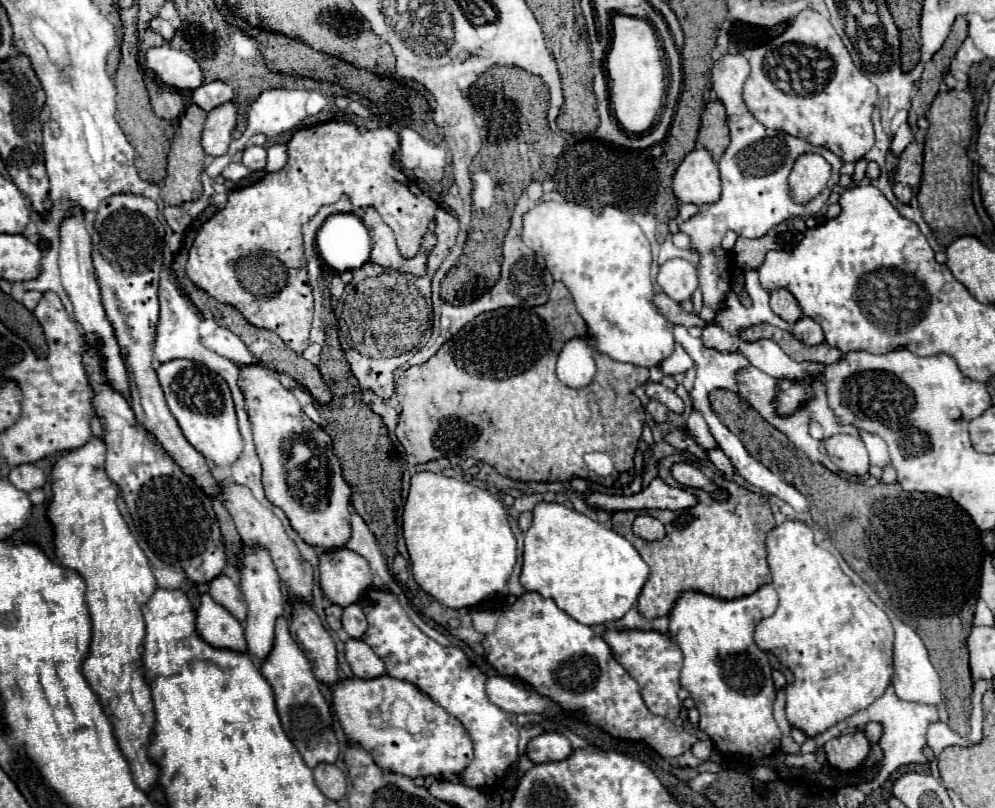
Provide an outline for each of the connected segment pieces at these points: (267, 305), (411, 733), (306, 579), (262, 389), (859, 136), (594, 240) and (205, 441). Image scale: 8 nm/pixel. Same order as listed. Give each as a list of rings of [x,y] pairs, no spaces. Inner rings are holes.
[[[329,121],[295,131],[291,141],[287,143],[288,159],[285,167],[265,175],[261,181],[257,181],[251,187],[231,191],[227,205],[217,215],[213,215],[207,223],[203,223],[201,231],[197,233],[197,239],[193,241],[193,247],[189,249],[189,261],[185,267],[187,277],[217,301],[229,303],[235,309],[239,309],[241,315],[251,325],[275,331],[285,341],[287,347],[291,347],[297,355],[301,355],[309,345],[309,329],[313,320],[313,294],[311,285],[307,281],[301,225],[307,223],[323,205],[335,203],[345,193],[349,195],[353,205],[373,205],[379,211],[383,221],[397,235],[397,247],[403,257],[415,257],[419,253],[421,239],[427,233],[427,223],[431,219],[437,221],[437,229],[435,229],[437,243],[427,257],[427,275],[425,277],[405,275],[423,293],[425,301],[431,301],[433,273],[439,269],[439,265],[455,245],[455,237],[459,233],[459,221],[451,213],[441,209],[429,195],[425,195],[415,183],[411,183],[401,169],[393,165],[393,153],[397,149],[399,149],[399,137],[389,127],[361,133],[353,123]]]
[[[381,675],[375,679],[359,679],[359,677],[343,679],[331,687],[331,701],[333,701],[335,715],[339,713],[339,723],[345,735],[349,737],[349,741],[359,743],[381,769],[411,779],[433,775],[449,783],[459,783],[459,775],[473,759],[473,741],[465,731],[463,723],[457,717],[449,715],[441,705],[431,701],[431,697],[427,697],[407,681],[393,679],[389,675]]]
[[[219,481],[219,487],[221,487],[221,499],[225,503],[225,507],[229,509],[235,525],[237,525],[237,531],[241,535],[241,539],[249,545],[263,545],[269,553],[271,553],[271,559],[277,567],[277,573],[279,577],[283,579],[287,591],[293,595],[293,597],[299,597],[307,603],[311,603],[311,589],[313,589],[313,567],[299,555],[293,539],[285,533],[283,529],[283,523],[279,521],[279,517],[263,507],[251,493],[251,489],[247,485],[239,485],[239,483],[227,483],[227,481]]]
[[[243,365],[239,371],[239,387],[245,395],[245,411],[253,425],[253,441],[263,465],[263,487],[267,499],[285,511],[291,527],[301,535],[305,543],[319,549],[345,545],[345,541],[349,539],[351,487],[341,477],[341,465],[331,451],[331,437],[303,413],[293,391],[283,387],[275,373],[267,369],[267,365]]]
[[[801,11],[789,29],[749,55],[751,75],[743,85],[743,101],[765,127],[821,145],[843,161],[859,161],[875,141],[871,113],[877,87],[853,65],[841,37],[821,13]]]
[[[541,201],[537,203],[525,217],[523,217],[523,241],[529,249],[545,259],[547,271],[553,275],[555,281],[561,281],[573,295],[577,311],[589,325],[593,339],[571,339],[565,343],[563,351],[557,359],[557,377],[573,387],[581,389],[589,385],[595,377],[595,361],[593,353],[605,353],[615,361],[631,363],[637,367],[657,367],[663,359],[673,353],[673,325],[655,311],[653,307],[653,285],[649,277],[651,269],[651,247],[647,237],[643,235],[641,227],[621,209],[607,205],[599,213],[591,211],[589,207],[563,201]]]
[[[187,359],[161,363],[157,369],[157,377],[163,387],[169,411],[177,419],[187,441],[211,463],[221,467],[233,465],[233,461],[241,453],[241,433],[237,429],[235,407],[225,379],[209,371],[207,367],[195,365]]]

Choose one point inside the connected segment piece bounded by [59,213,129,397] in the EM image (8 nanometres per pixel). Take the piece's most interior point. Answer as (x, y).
(77, 274)

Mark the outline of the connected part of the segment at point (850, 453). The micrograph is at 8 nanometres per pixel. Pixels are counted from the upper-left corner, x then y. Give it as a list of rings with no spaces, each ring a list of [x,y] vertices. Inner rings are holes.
[[[835,435],[823,443],[831,461],[851,477],[865,477],[869,471],[869,455],[859,435]]]

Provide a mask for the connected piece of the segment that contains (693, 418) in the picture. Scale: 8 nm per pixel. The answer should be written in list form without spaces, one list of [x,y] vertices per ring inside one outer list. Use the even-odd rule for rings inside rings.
[[[691,411],[689,419],[687,419],[687,431],[689,431],[689,435],[693,437],[693,441],[695,441],[699,447],[703,447],[705,451],[711,451],[711,449],[717,449],[717,447],[719,447],[717,441],[713,439],[713,435],[709,433],[709,427],[707,427],[707,423],[705,423],[705,419],[701,417],[699,411]]]

